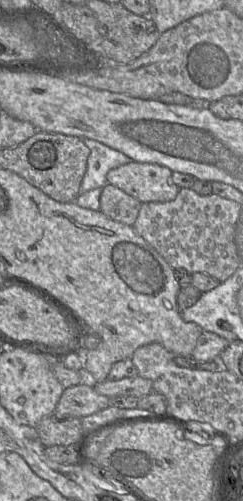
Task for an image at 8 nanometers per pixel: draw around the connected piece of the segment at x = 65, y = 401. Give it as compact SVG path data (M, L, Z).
M84 381L78 385L64 388L56 405L55 414L82 418L108 406L110 406L110 398L96 392L92 381Z

